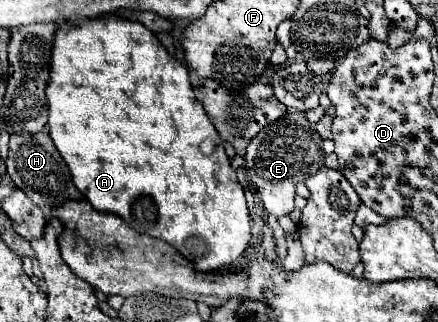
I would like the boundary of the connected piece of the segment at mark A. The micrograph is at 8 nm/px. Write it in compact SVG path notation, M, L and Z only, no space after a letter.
M74 17L68 23L60 23L58 33L54 37L54 49L52 49L52 67L50 67L50 83L46 87L48 107L50 107L50 137L66 161L72 181L78 187L78 191L94 205L98 211L108 211L120 215L134 231L146 233L150 237L160 237L166 243L174 245L188 261L194 263L198 271L216 271L224 265L234 263L244 249L248 247L251 239L252 220L248 215L244 189L236 179L236 171L230 165L230 159L224 153L222 139L214 125L210 123L208 115L202 109L202 103L194 97L192 83L188 77L188 69L166 53L166 49L160 45L160 41L154 37L152 31L148 31L144 25L136 21L126 21L120 17L104 17L104 19L84 19Z

